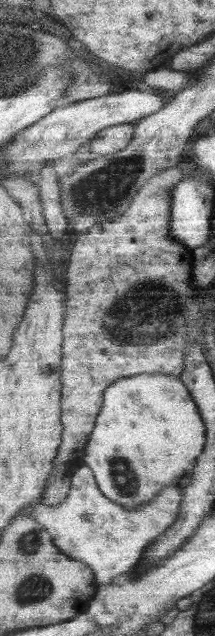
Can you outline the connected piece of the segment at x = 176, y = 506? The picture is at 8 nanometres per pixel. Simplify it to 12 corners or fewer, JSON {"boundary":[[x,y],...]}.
{"boundary":[[87,464],[67,499],[26,510],[98,585],[132,571],[180,516],[183,489],[129,511]]}

